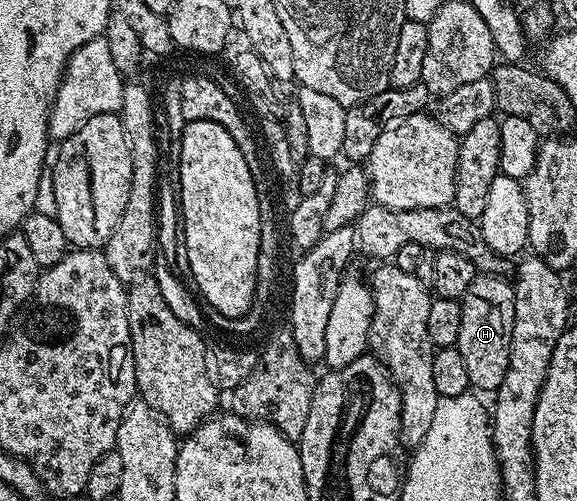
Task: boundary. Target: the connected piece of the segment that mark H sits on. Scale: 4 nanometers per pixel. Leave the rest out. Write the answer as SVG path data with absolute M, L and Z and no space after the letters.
M477 274L473 282L469 282L469 290L465 290L461 303L461 334L457 347L465 361L471 388L479 394L493 394L501 382L505 382L505 370L509 370L515 289L510 279L494 274Z

